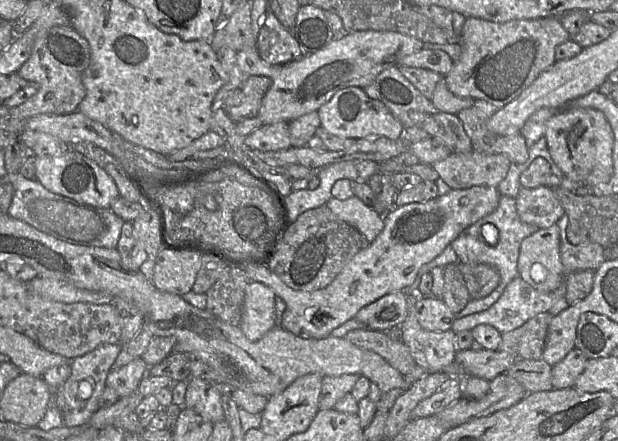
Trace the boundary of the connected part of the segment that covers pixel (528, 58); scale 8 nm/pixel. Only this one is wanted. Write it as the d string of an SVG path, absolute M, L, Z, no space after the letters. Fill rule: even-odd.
M466 17L460 31L461 54L453 61L452 69L443 76L448 89L456 96L484 100L497 108L518 97L541 72L555 62L555 49L563 42L572 39L561 25L558 18L535 20L511 20L507 22L488 21L480 18Z

